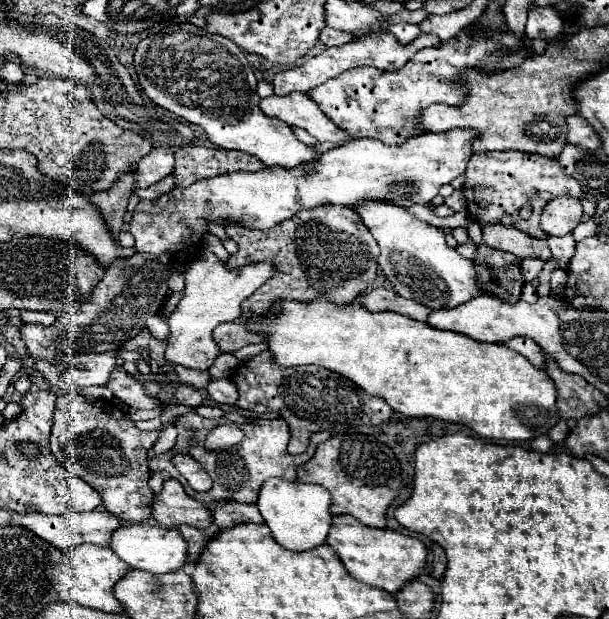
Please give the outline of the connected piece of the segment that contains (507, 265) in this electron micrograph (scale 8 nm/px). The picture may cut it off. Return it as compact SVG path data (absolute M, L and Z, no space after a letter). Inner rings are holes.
M478 244L474 256L478 288L490 296L506 300L508 304L516 304L524 286L520 262L522 260L512 256L510 252Z

